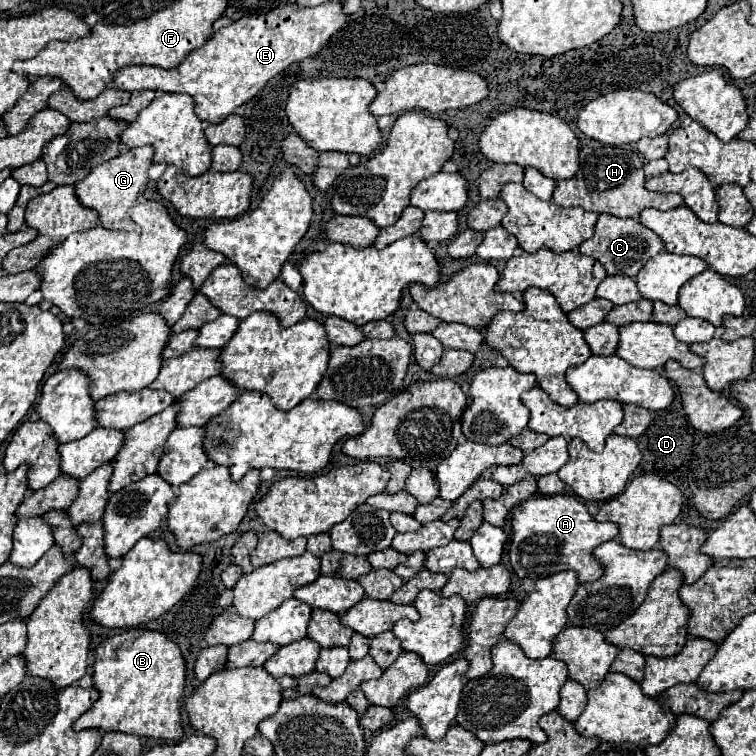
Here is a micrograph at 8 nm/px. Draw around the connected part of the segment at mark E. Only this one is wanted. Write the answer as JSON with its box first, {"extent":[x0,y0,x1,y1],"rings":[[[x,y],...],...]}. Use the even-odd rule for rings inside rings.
{"extent":[115,2,349,124],"rings":[[[325,2],[313,8],[285,4],[269,10],[269,14],[257,14],[239,18],[233,24],[217,30],[211,40],[189,54],[177,68],[161,70],[157,66],[127,66],[115,74],[115,88],[133,90],[163,90],[185,92],[195,98],[197,116],[211,124],[221,122],[235,112],[241,104],[255,98],[261,88],[287,70],[291,64],[305,58],[313,58],[317,50],[329,44],[329,38],[349,22],[349,14],[343,12],[341,2]]]}

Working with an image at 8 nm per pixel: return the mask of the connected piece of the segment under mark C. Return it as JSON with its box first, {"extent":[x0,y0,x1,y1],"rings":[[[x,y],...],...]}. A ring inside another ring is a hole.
{"extent":[579,214,665,278],"rings":[[[601,214],[595,226],[595,236],[583,242],[579,250],[581,254],[587,254],[599,260],[605,266],[607,274],[627,274],[635,278],[635,274],[641,270],[647,258],[653,258],[659,252],[663,252],[665,244],[661,244],[661,240],[657,238],[657,234],[653,234],[653,230],[649,230],[647,226],[641,226],[637,218],[617,218],[611,214]],[[621,270],[629,270],[629,272],[621,272]]]}

